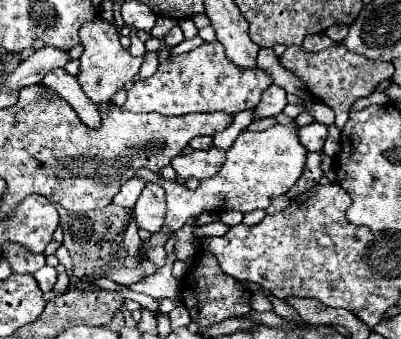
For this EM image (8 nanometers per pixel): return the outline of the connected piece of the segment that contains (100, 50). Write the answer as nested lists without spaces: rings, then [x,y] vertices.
[[[98,16],[80,28],[80,40],[84,44],[84,54],[80,56],[78,82],[82,84],[82,90],[86,92],[86,96],[92,102],[96,102],[96,104],[108,102],[118,90],[124,88],[126,82],[130,82],[138,74],[144,58],[142,56],[138,56],[138,58],[130,56],[130,52],[120,46],[114,24],[102,20]]]

